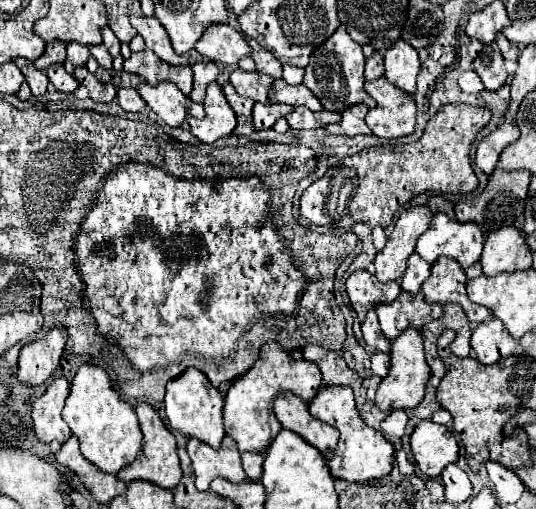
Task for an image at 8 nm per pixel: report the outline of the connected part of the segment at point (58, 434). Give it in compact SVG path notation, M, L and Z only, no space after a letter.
M64 377L54 379L54 383L46 389L46 393L34 401L32 419L34 431L42 443L64 443L70 439L72 431L68 431L66 421L62 419L64 401L70 393L70 385Z

